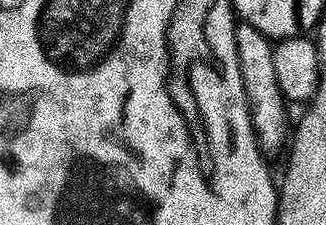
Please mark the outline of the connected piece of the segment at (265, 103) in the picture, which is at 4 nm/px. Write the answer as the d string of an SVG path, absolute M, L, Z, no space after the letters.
M238 22L235 26L235 53L239 61L239 73L243 81L245 97L249 101L249 116L253 122L253 131L257 134L257 144L266 156L282 154L291 131L291 123L285 120L287 101L281 96L279 85L275 81L273 63L273 43L259 29L250 23Z

